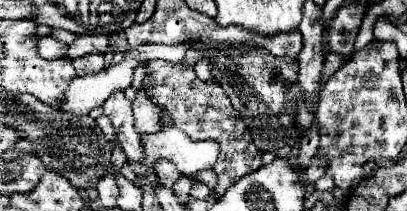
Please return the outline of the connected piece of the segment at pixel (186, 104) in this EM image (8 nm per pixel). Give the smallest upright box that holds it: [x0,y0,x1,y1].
[147,59,261,195]

